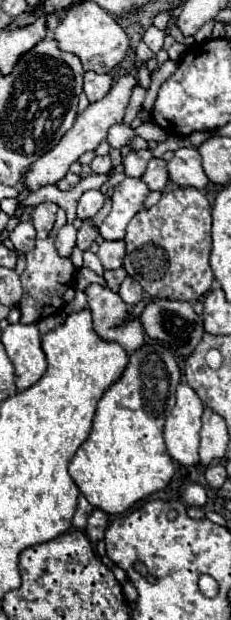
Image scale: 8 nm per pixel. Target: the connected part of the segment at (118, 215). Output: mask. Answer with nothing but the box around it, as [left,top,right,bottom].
[98,178,150,240]

